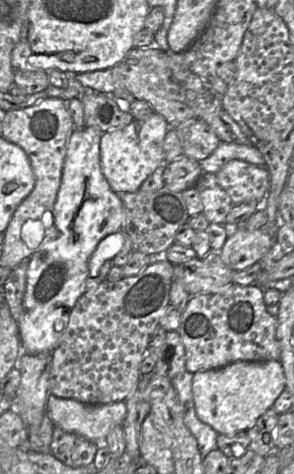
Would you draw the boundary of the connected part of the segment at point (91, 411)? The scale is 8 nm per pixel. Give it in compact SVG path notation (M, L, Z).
M50 393L46 404L46 414L54 426L97 443L103 442L111 428L122 426L126 413L125 401L85 404Z

